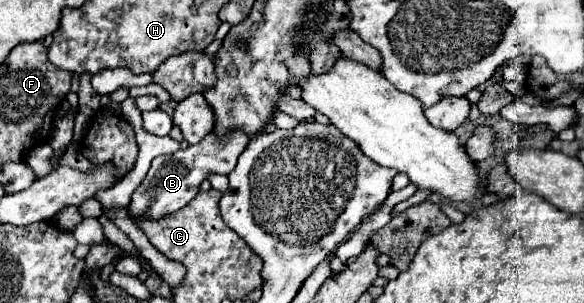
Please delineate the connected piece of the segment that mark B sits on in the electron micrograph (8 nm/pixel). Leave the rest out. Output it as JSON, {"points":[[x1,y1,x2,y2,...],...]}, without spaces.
{"points":[[241,129,227,131,225,135,217,135,213,131,197,145,189,145,187,149,179,149,173,155,163,155,163,157,153,159,145,181,133,193,131,205,127,207,129,215,135,219,143,219,143,217,159,219,159,217,165,217,165,215,185,207,185,203,189,203,189,199,193,199,199,193,199,185,201,185,201,181,207,179,207,175,211,175,211,173,229,175,235,169,237,157,243,153,243,149,249,145,249,141,251,141,251,137]]}

